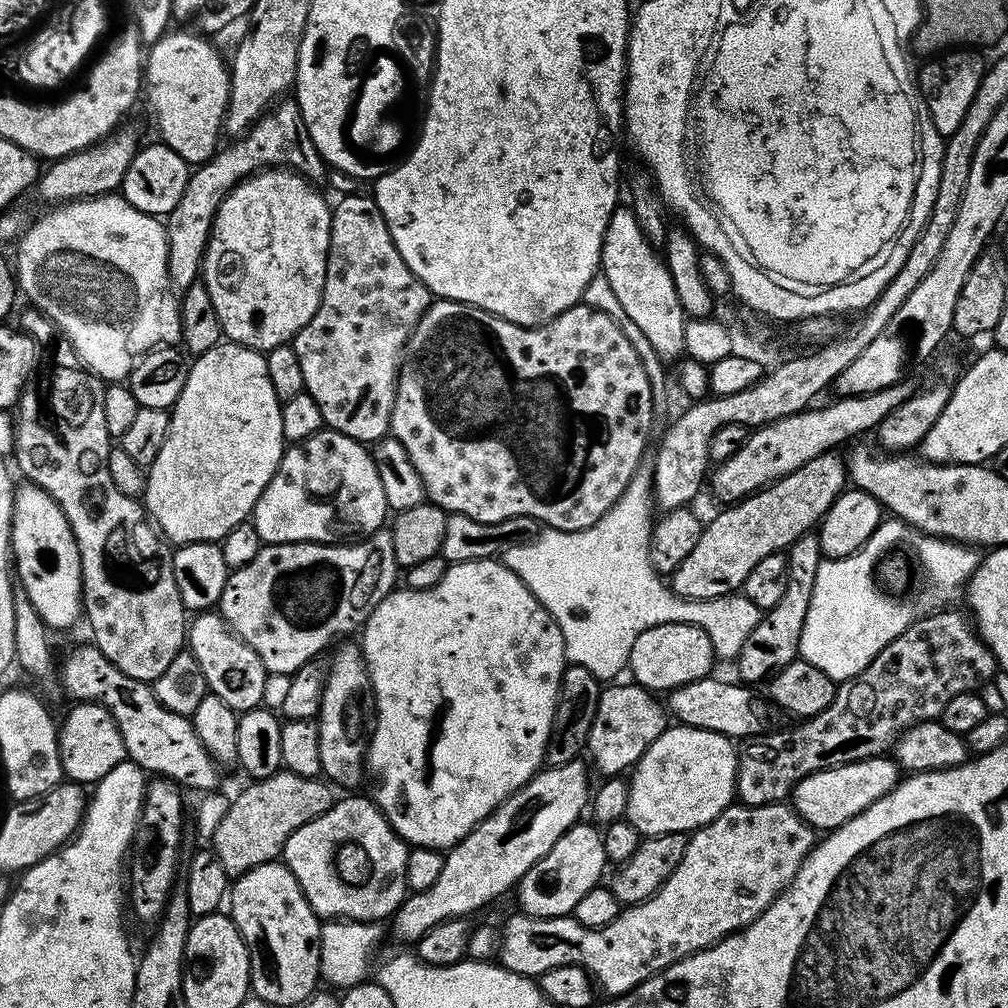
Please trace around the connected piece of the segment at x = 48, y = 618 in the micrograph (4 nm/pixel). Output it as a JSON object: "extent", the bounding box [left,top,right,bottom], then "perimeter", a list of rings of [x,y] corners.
{"extent":[12,482,82,629],"perimeter":[[[24,482],[21,485],[15,489],[12,507],[14,576],[18,583],[26,586],[34,610],[38,610],[49,629],[68,628],[82,616],[80,551],[58,502],[36,484]]]}

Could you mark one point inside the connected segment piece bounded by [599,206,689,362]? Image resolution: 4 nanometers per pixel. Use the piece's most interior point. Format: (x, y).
(636, 273)

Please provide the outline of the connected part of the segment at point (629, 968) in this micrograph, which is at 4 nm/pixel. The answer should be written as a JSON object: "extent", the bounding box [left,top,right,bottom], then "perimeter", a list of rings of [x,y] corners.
{"extent":[498,803,818,998],"perimeter":[[[733,803],[722,814],[718,814],[718,818],[714,818],[709,824],[703,824],[691,833],[686,846],[686,854],[682,854],[682,862],[678,862],[678,870],[674,870],[674,874],[670,874],[670,878],[666,878],[657,892],[650,899],[645,900],[643,904],[629,904],[621,907],[618,918],[614,918],[614,922],[610,922],[601,928],[587,928],[582,926],[582,922],[578,922],[571,914],[566,916],[526,916],[523,914],[515,914],[509,918],[500,928],[500,947],[498,949],[498,963],[500,967],[510,970],[514,974],[522,974],[539,978],[542,974],[546,974],[546,970],[554,970],[554,966],[578,966],[585,968],[588,975],[602,989],[603,995],[608,998],[624,996],[627,992],[634,991],[639,984],[646,982],[651,976],[657,976],[662,970],[666,970],[674,962],[678,962],[687,956],[693,956],[698,950],[709,948],[711,944],[717,944],[724,936],[730,935],[732,932],[741,932],[747,924],[753,924],[756,919],[766,911],[774,902],[774,898],[778,898],[780,893],[787,888],[789,882],[794,878],[794,874],[798,874],[798,870],[802,866],[802,862],[808,857],[813,848],[818,843],[817,833],[811,828],[805,820],[796,813],[796,809],[787,803],[767,804],[766,806],[750,806],[749,804]]]}

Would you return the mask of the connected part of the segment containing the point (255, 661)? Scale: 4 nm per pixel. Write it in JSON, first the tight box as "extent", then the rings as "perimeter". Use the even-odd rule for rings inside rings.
{"extent":[186,610,269,714],"perimeter":[[[209,610],[191,617],[186,628],[186,648],[197,660],[211,695],[222,698],[238,714],[263,705],[262,690],[266,690],[269,672],[262,666],[260,655],[232,633],[219,611]]]}

